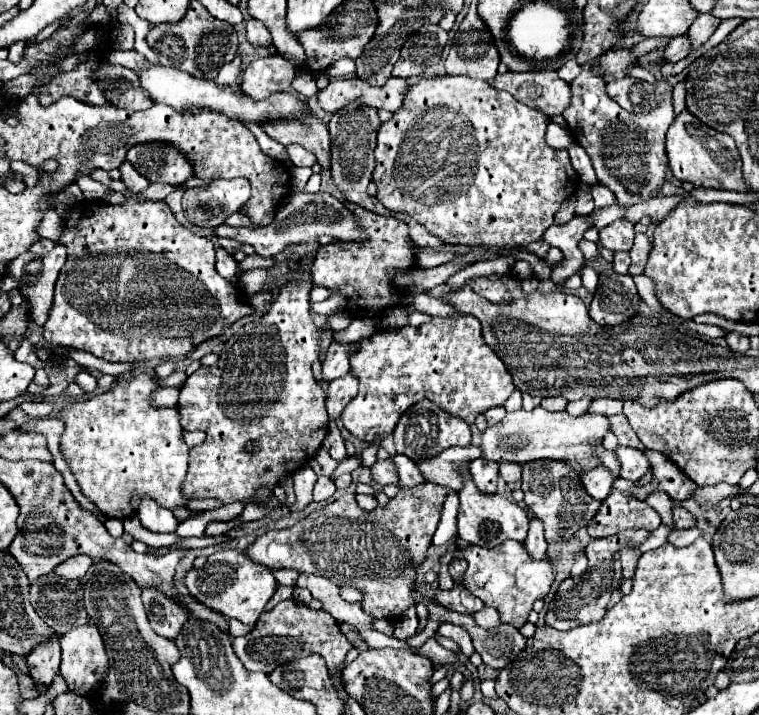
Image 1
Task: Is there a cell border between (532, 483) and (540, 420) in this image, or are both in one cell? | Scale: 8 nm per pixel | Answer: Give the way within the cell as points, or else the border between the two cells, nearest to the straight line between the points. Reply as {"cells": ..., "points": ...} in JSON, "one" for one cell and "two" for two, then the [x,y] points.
{"cells":"two","points":[[522,464],[527,464],[538,460],[565,462],[569,467],[573,468],[573,471],[578,472],[578,474],[581,476]]}

